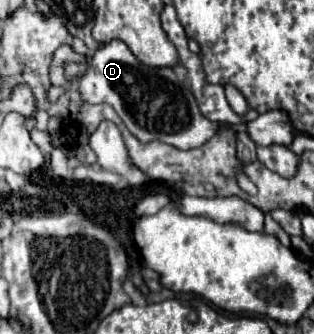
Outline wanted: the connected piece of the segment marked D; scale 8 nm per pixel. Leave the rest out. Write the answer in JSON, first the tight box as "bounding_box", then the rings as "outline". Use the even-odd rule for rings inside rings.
{"bounding_box":[79,40,219,150],"outline":[[[113,40],[93,54],[87,74],[79,80],[79,92],[89,104],[111,104],[139,142],[159,140],[179,150],[191,150],[219,130],[217,122],[209,122],[199,112],[187,80],[177,70],[143,66],[121,40]]]}

